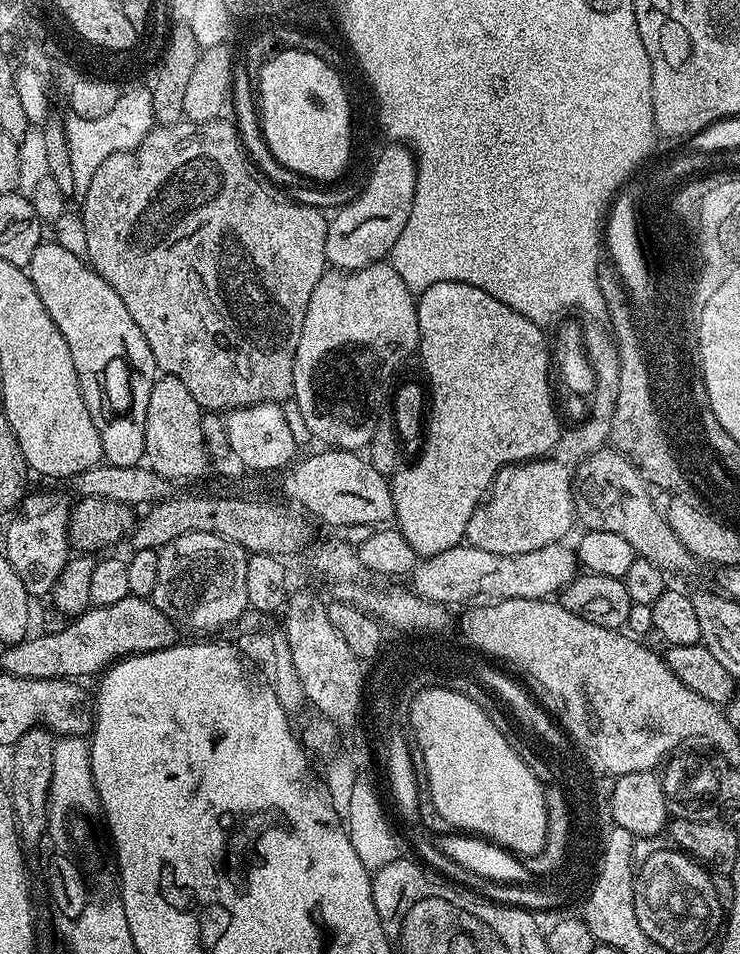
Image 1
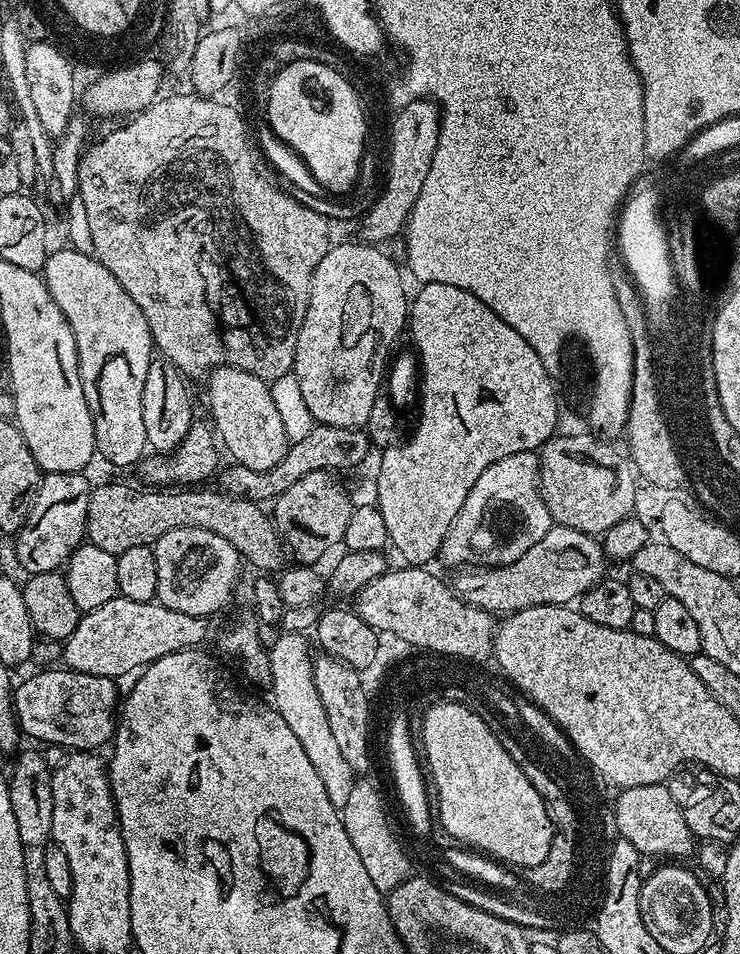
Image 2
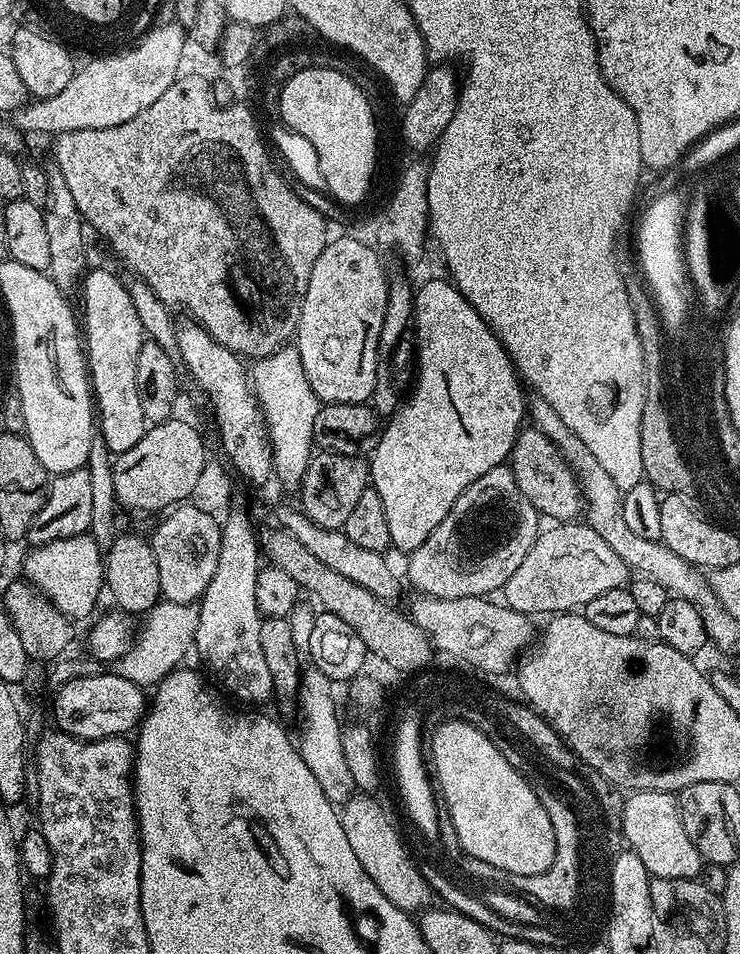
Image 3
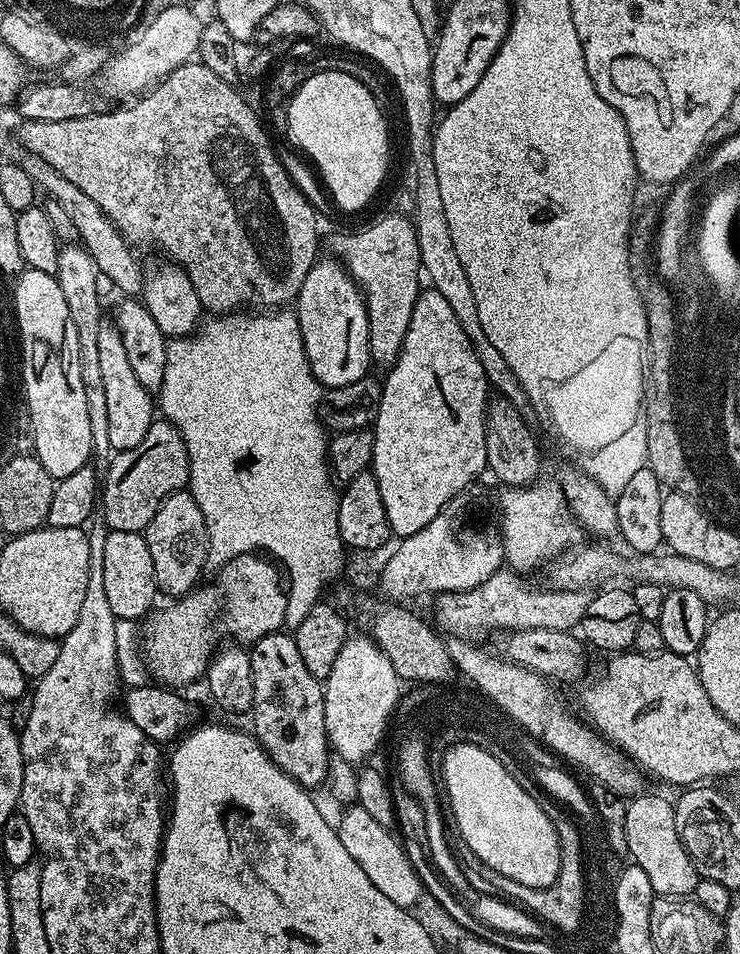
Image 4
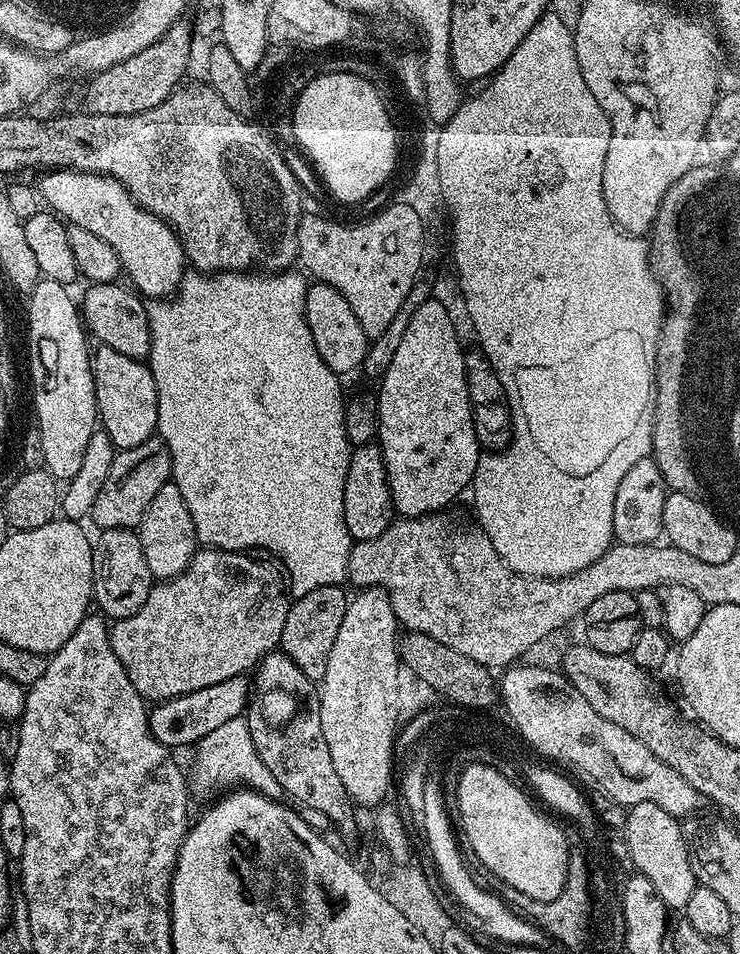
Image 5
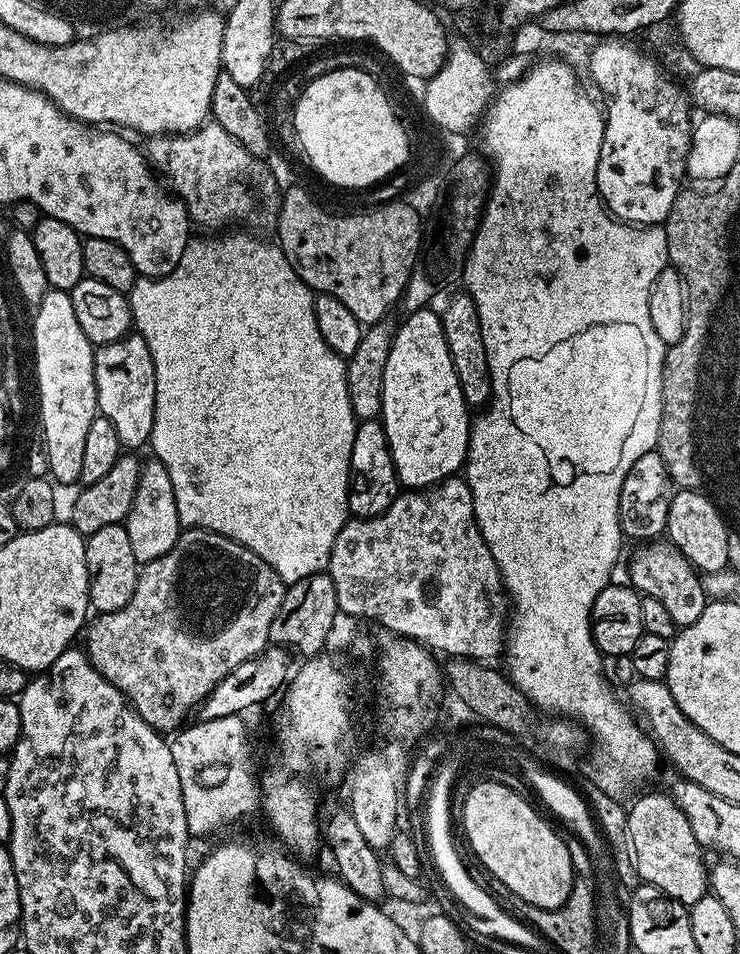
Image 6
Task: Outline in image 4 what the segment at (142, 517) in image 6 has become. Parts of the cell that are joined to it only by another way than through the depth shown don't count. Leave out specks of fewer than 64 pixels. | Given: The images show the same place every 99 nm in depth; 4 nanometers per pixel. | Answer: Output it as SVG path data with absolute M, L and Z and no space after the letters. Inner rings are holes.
M181 490L170 494L158 506L158 514L148 523L142 533L145 542L150 546L150 558L154 558L156 586L168 598L179 598L192 591L201 583L200 575L204 572L204 563L209 563L208 535L202 510L194 502L191 492Z

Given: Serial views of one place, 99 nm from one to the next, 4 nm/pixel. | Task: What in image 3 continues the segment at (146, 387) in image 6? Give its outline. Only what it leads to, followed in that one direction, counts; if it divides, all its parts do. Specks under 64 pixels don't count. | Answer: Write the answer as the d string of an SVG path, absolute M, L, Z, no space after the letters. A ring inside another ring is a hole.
M107 267L91 269L83 277L79 285L80 300L84 303L82 312L82 343L86 353L88 378L92 386L94 397L94 412L98 417L98 435L105 440L105 444L112 454L119 454L135 446L138 438L146 430L146 421L142 414L142 401L138 399L138 350L143 346L146 335L142 321L134 310L128 287L125 281L120 281Z

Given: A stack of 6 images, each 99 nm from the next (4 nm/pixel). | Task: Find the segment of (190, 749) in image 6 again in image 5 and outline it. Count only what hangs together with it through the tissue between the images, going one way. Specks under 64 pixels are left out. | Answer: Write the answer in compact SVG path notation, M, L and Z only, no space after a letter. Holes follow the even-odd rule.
M243 715L228 720L212 733L206 734L195 744L193 752L194 760L192 770L190 768L188 772L188 781L191 793L195 797L198 795L206 798L212 794L216 796L223 790L239 786L262 792L272 800L280 800L284 796L281 784L266 768L262 758L258 757L253 738L250 736L249 724Z

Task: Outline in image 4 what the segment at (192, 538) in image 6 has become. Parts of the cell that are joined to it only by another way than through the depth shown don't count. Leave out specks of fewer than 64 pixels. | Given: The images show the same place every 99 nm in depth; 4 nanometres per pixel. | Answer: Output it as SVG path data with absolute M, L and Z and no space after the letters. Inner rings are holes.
M241 554L219 565L216 580L201 583L175 602L168 602L165 608L157 607L143 621L144 664L151 679L164 686L192 684L207 673L214 655L212 644L219 645L220 636L237 636L241 645L251 646L266 634L281 631L285 627L288 592L275 567L263 555Z

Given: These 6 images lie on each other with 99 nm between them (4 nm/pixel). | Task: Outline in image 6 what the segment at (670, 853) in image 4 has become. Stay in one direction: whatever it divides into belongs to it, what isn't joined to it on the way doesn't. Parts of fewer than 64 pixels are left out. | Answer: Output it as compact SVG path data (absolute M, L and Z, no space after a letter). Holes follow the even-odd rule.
M648 792L637 798L628 808L628 847L632 849L632 863L643 883L662 890L670 898L691 906L698 898L709 895L709 865L704 865L705 849L700 847L698 838L694 838L694 830L690 830L690 821L686 814L674 803L671 795L660 792Z

